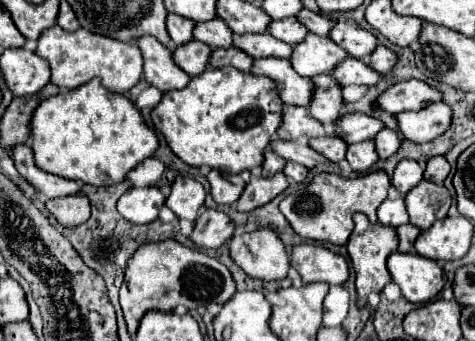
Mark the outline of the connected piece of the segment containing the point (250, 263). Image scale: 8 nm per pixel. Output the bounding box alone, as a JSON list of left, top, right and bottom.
[228,230,290,280]

